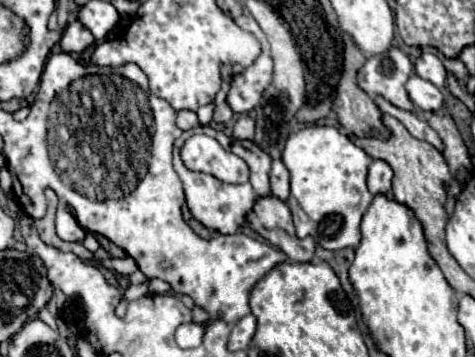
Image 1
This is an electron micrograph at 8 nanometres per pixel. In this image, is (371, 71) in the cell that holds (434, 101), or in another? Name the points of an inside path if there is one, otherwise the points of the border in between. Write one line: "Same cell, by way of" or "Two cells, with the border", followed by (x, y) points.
Two cells, with the border (415, 73), (407, 81), (406, 90), (412, 102), (417, 106), (418, 111)

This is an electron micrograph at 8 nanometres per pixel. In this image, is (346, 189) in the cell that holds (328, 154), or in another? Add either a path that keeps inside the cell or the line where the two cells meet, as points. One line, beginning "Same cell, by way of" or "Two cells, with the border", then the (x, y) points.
Same cell, by way of (342, 196)

